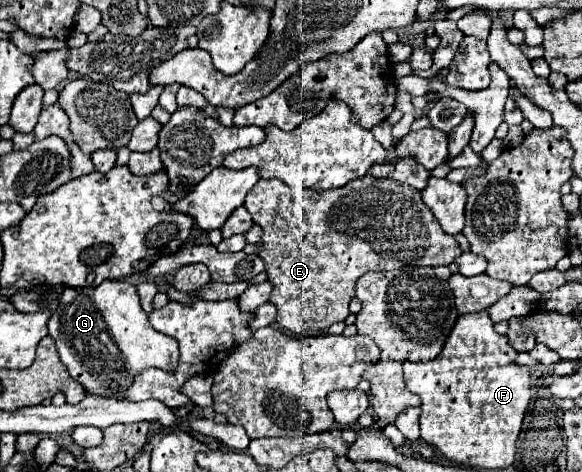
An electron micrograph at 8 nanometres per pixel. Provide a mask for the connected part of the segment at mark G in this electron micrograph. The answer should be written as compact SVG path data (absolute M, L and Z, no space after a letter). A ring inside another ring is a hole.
M107 280L95 288L67 286L47 326L49 336L55 340L59 360L71 378L93 394L103 394L107 388L129 386L133 376L149 366L173 370L179 358L175 338L151 328L141 308L137 288L123 280Z

